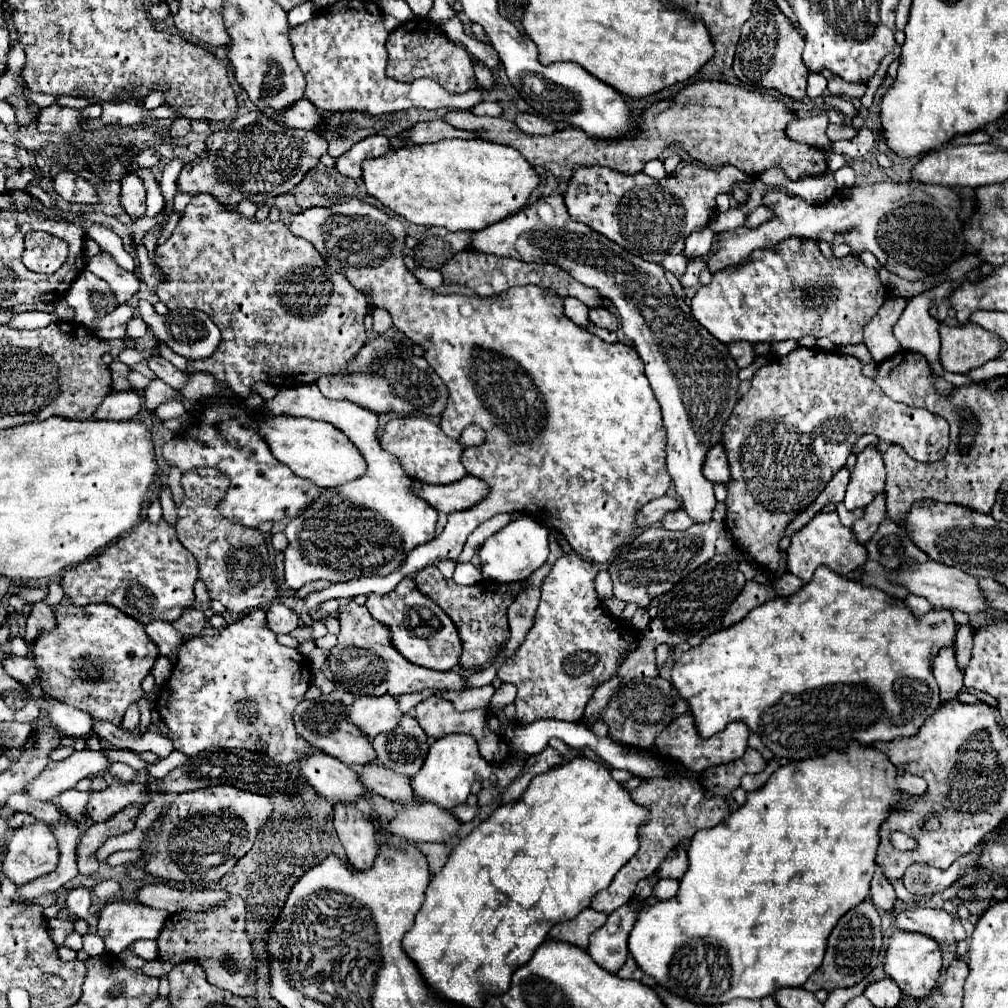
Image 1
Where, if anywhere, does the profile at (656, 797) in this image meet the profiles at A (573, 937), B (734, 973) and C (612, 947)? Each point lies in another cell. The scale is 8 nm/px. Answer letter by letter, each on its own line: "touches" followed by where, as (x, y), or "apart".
A: touches (598, 911)
B: touches (711, 827)
C: touches (619, 907)

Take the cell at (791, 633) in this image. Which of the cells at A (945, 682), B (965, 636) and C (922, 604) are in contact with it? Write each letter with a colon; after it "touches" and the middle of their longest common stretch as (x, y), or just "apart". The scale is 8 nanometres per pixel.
A: touches (933, 672)
B: touches (955, 636)
C: touches (913, 612)

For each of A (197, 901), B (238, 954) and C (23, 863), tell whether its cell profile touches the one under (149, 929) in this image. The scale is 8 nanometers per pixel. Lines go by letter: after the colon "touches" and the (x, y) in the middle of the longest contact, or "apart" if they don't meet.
A: touches (153, 907)
B: touches (162, 927)
C: apart

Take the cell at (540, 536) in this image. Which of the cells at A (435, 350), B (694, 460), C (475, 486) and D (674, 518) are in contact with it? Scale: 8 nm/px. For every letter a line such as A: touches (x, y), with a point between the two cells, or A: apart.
A: touches (537, 521)
B: apart
C: apart
D: apart

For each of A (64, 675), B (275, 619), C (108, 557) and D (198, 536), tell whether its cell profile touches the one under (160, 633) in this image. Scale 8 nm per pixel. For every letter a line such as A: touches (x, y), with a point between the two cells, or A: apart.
A: touches (151, 639)
B: apart
C: touches (158, 619)
D: apart

